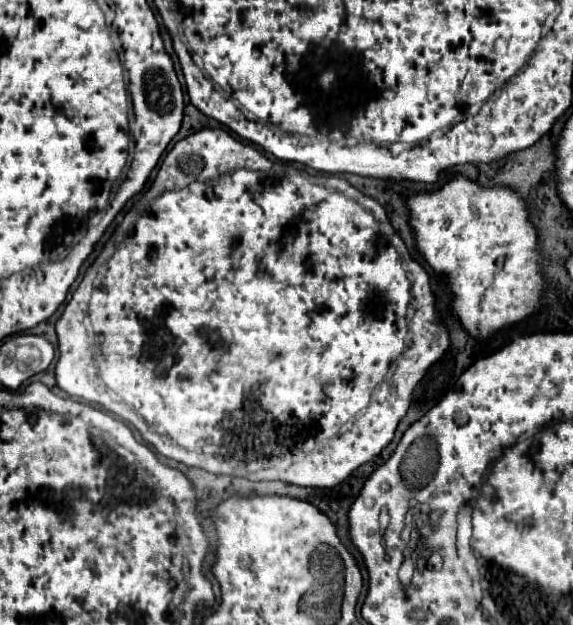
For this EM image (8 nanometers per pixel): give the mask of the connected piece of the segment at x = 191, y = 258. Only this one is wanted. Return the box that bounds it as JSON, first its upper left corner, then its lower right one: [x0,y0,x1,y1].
[55,128,449,488]

